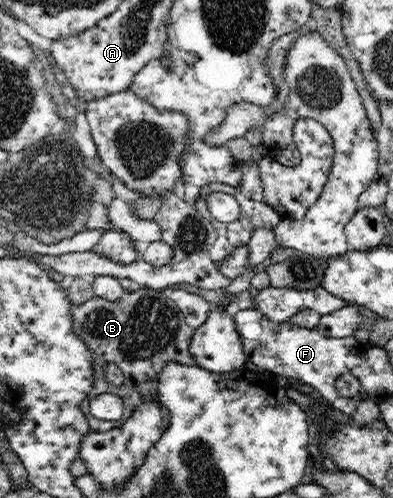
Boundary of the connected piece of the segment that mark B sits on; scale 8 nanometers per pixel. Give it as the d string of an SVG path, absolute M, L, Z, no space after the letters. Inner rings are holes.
M142 286L138 290L124 292L124 295L118 301L108 301L107 299L94 295L88 301L80 303L80 305L71 305L72 331L75 333L77 339L83 341L85 347L89 349L92 359L91 369L94 371L94 388L86 396L86 399L82 401L82 412L84 412L84 416L86 415L88 417L90 430L98 430L98 432L101 432L102 430L120 427L143 404L159 402L159 377L160 373L162 373L161 369L166 362L172 360L180 361L180 364L198 366L196 358L188 350L190 349L192 335L194 335L193 328L186 321L182 310L180 310L173 299L167 296L167 293L164 290L158 291ZM110 362L116 362L120 366L120 370L124 373L125 383L121 387L108 384L108 379L104 378L102 367L108 365ZM102 393L110 393L121 397L124 405L122 419L118 421L101 421L92 417L92 413L88 411L88 403L90 404L93 397Z

